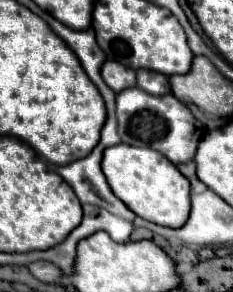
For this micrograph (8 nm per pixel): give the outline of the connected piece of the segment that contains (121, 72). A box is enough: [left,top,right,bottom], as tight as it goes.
[102,60,136,94]

